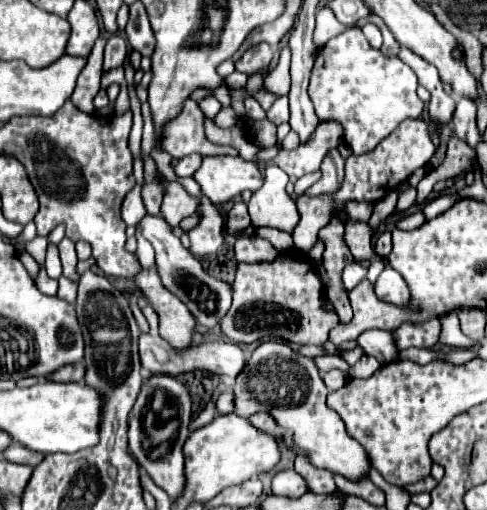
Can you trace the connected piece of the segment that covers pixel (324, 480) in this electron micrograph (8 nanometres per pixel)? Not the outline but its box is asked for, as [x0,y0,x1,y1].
[295,456,337,494]

